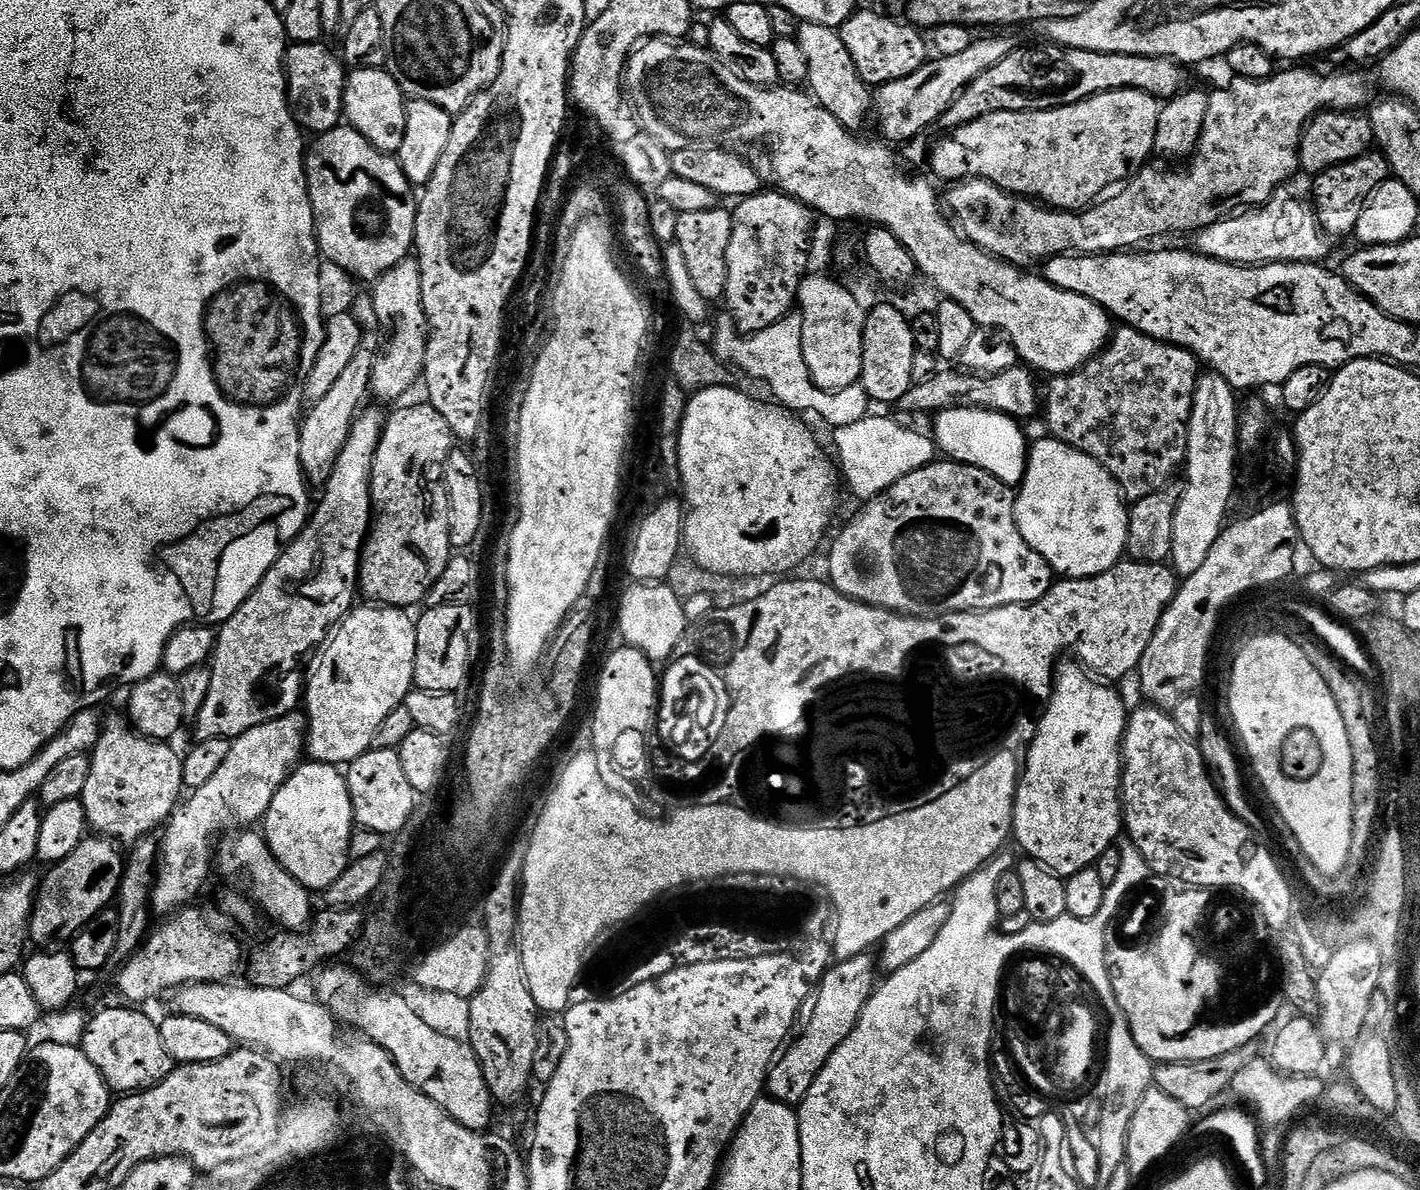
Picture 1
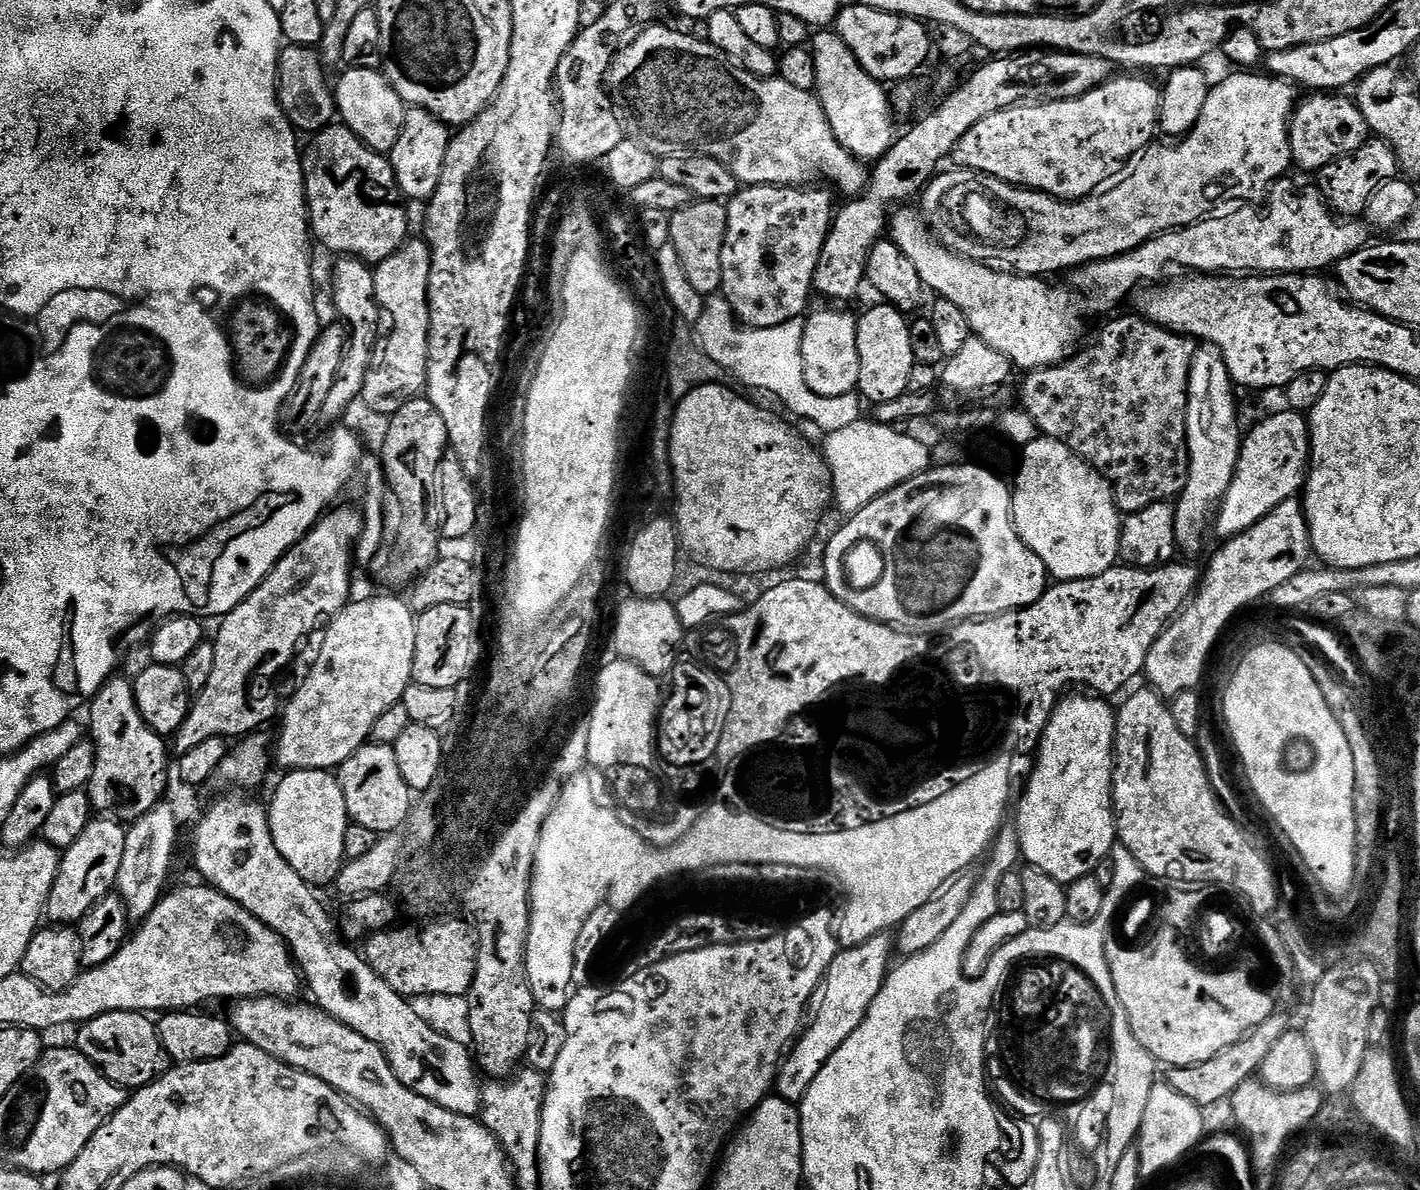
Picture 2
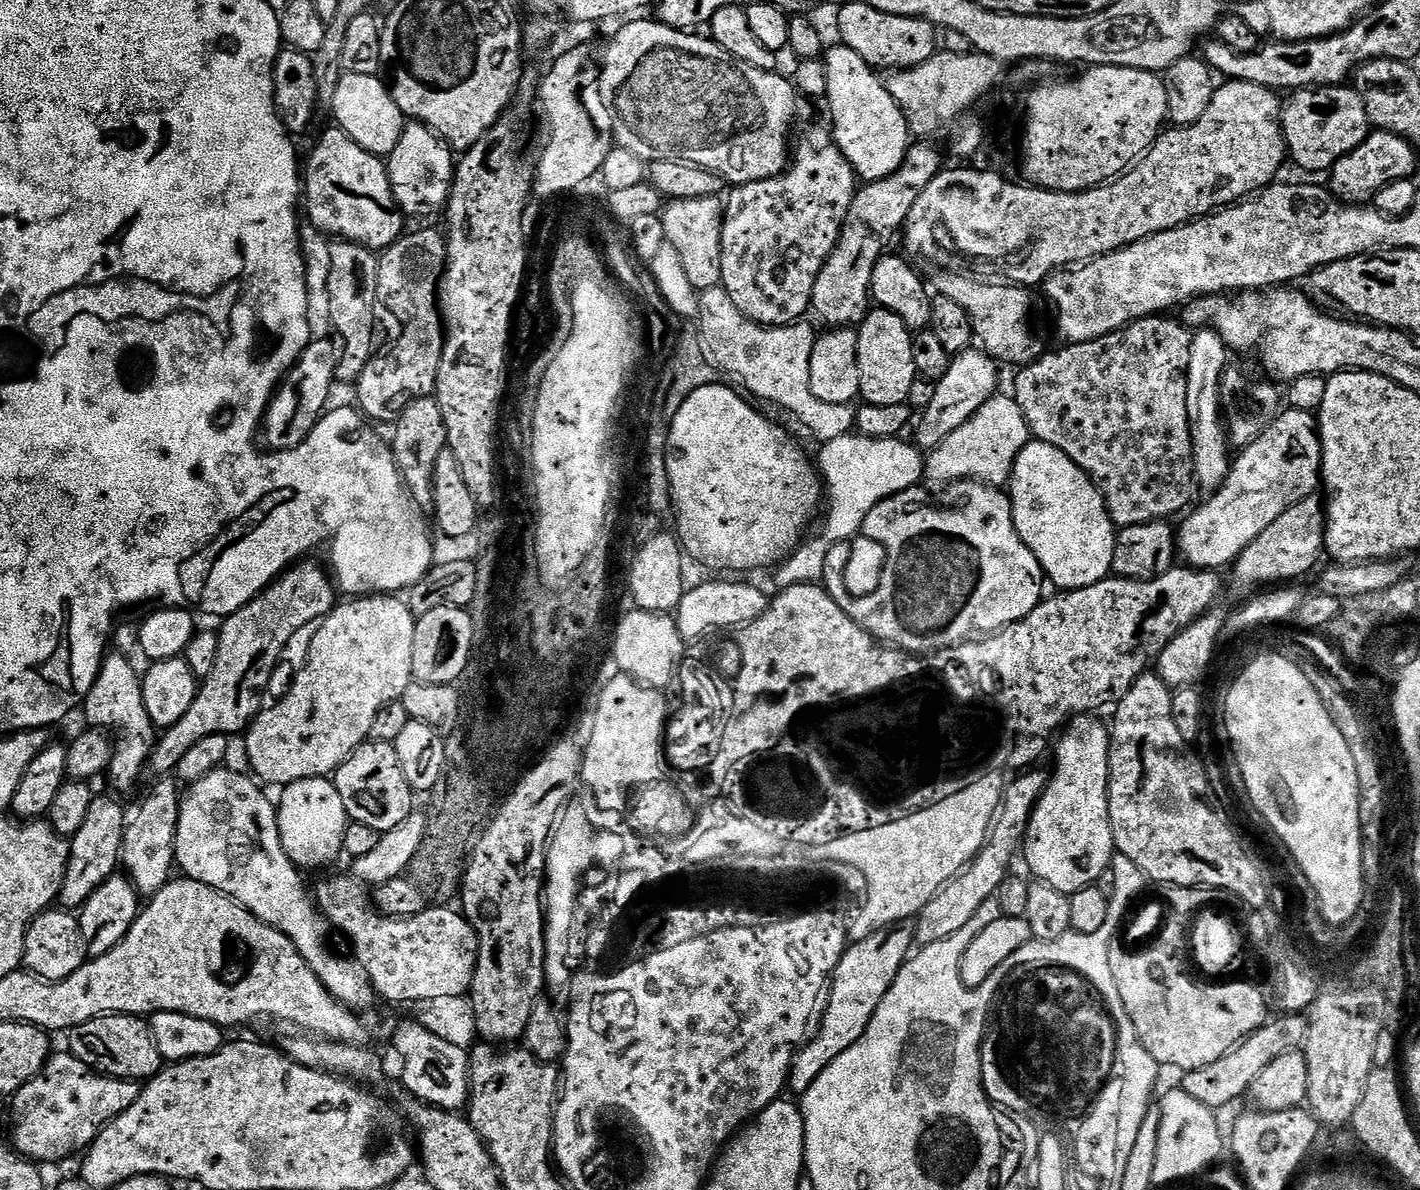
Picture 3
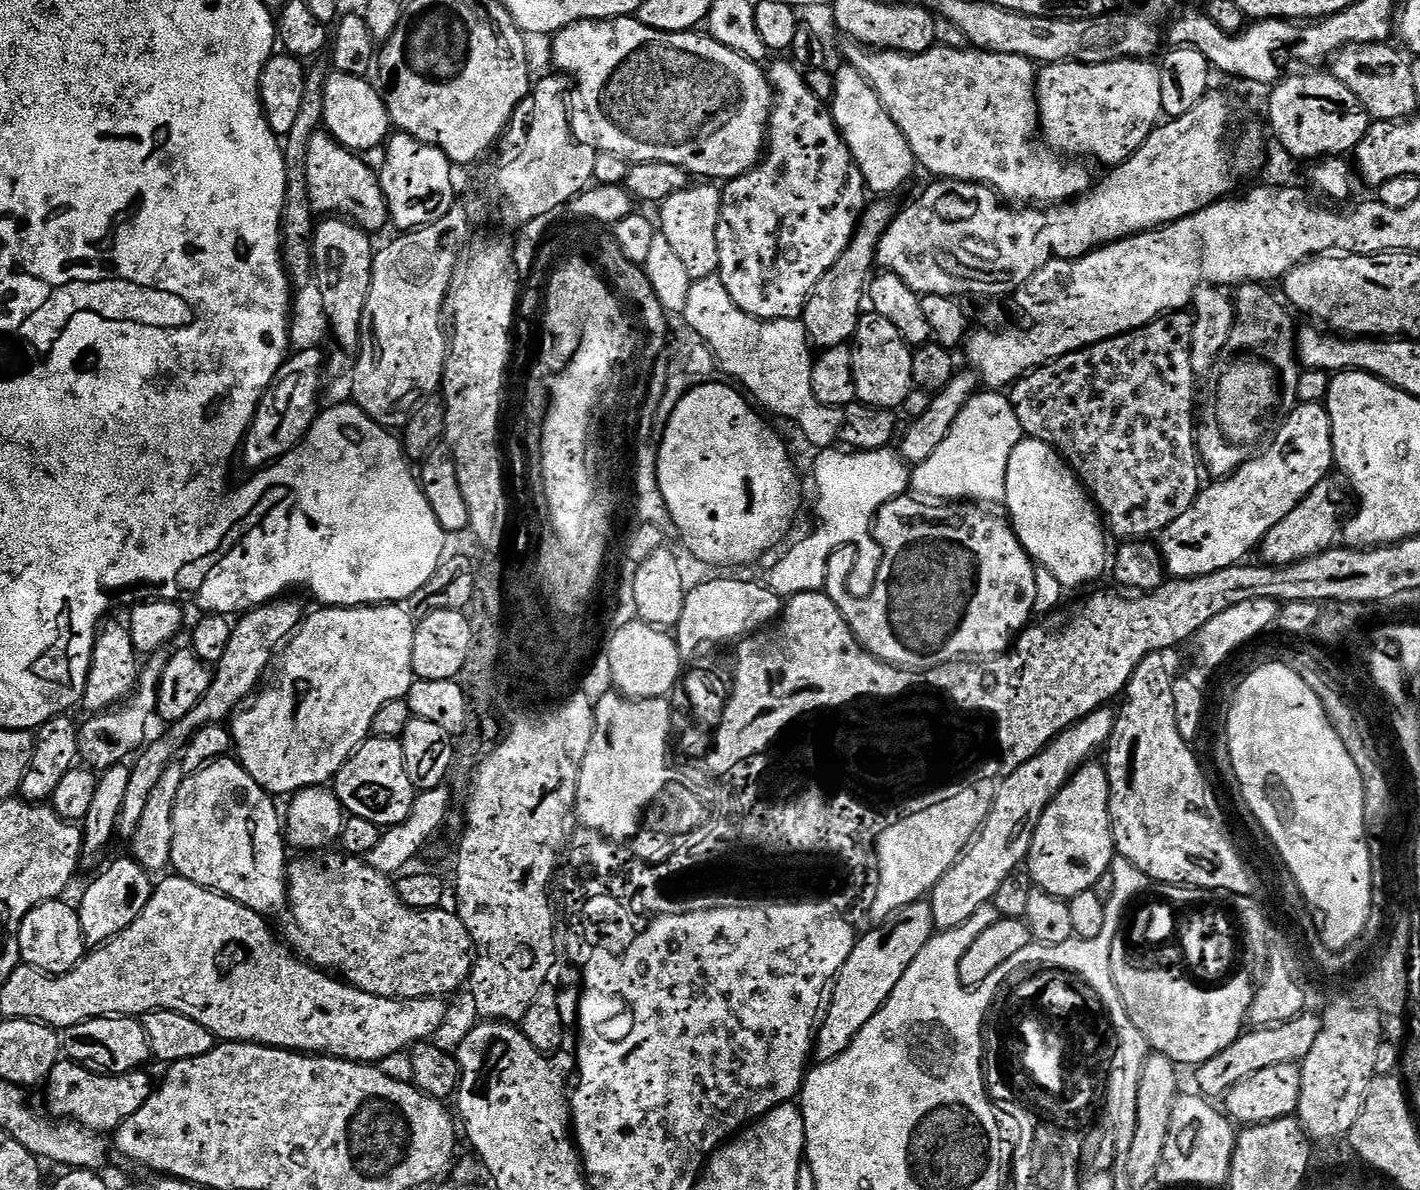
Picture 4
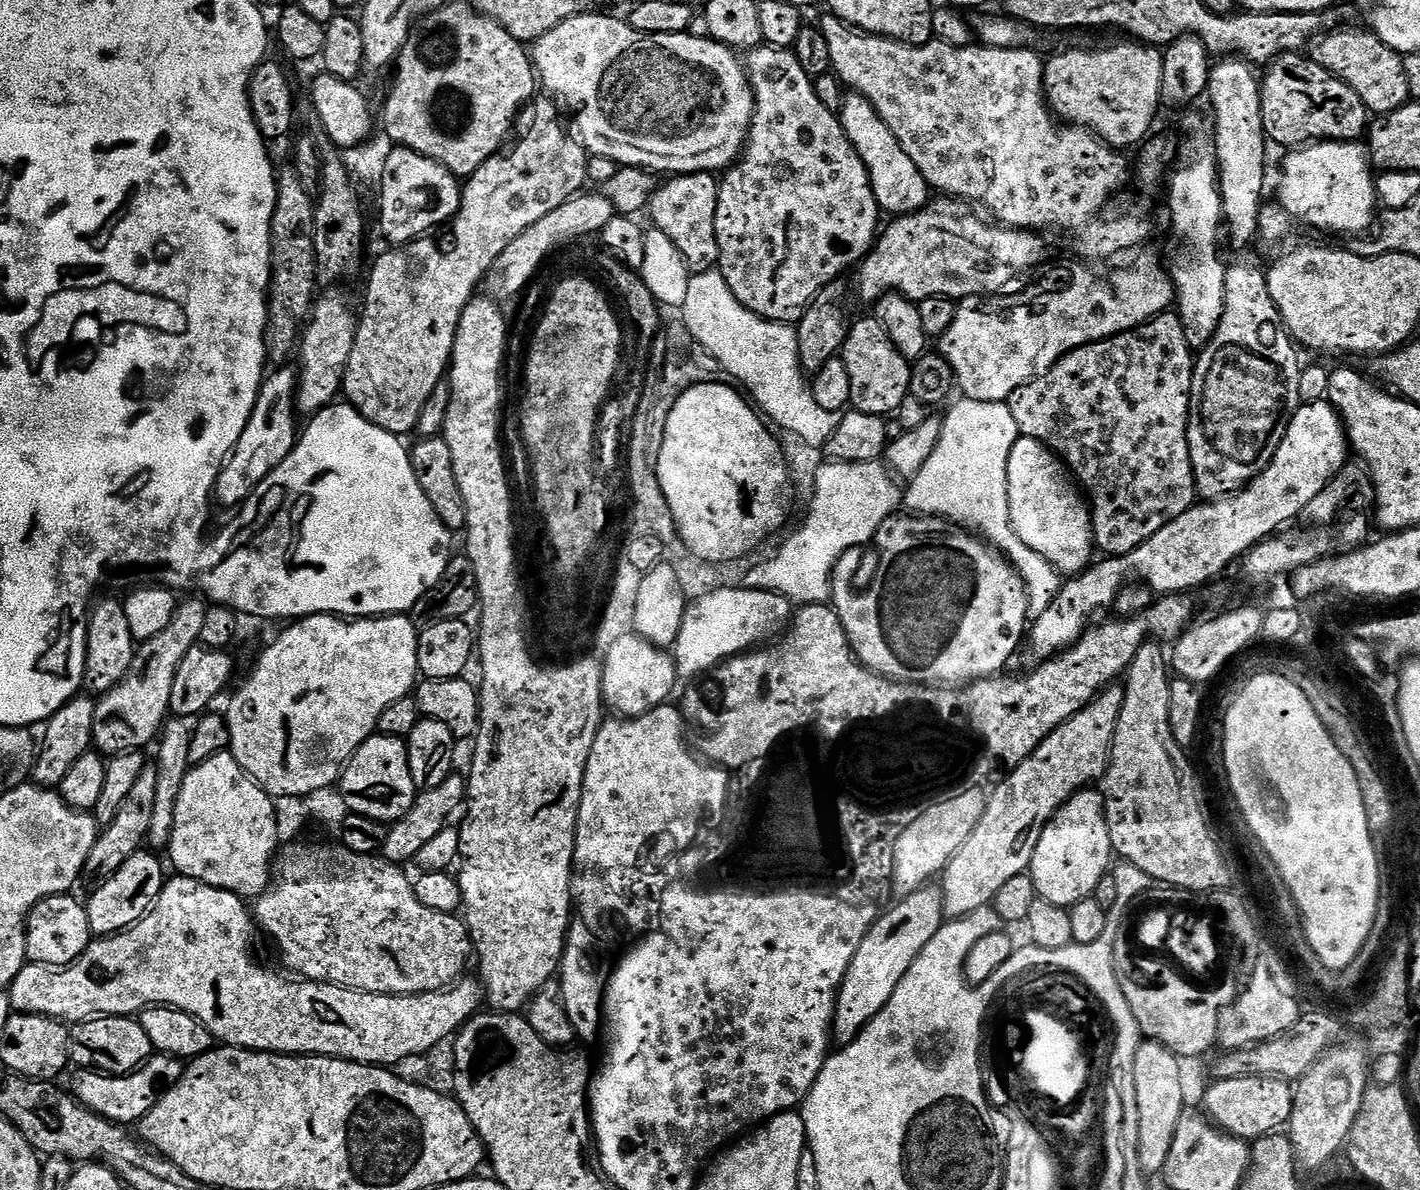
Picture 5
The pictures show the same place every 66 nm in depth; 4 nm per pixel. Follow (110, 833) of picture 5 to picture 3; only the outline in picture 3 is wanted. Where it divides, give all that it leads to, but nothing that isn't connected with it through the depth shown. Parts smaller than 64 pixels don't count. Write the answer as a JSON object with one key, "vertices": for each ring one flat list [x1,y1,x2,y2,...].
{"vertices":[[312,558,293,564,245,608,239,608,221,623,224,625,219,625,218,662,214,666,214,674,202,681,190,710,186,710,174,726,163,729,152,749,150,768,157,772,157,777,164,778,175,773,178,762,182,762,182,754,202,742,202,738,231,737,232,732,243,733,260,715,260,695,271,682,272,671,280,655,287,650,288,643,307,624,315,625,327,616,338,603,333,577,329,569,321,564,315,564]]}

